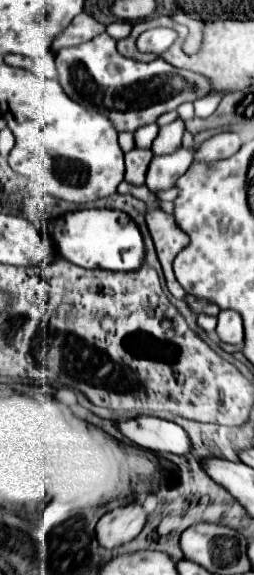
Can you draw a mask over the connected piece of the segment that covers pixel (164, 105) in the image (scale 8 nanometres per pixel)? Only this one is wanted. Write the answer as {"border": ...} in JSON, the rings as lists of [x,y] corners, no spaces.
{"border":[[[101,33],[87,43],[59,49],[55,63],[63,91],[75,103],[109,115],[119,133],[155,123],[161,113],[175,111],[181,103],[215,93],[213,85],[209,85],[209,79],[203,79],[203,75],[171,67],[163,59],[155,59],[151,63],[127,59],[119,55],[115,45],[117,41],[113,37]]]}

